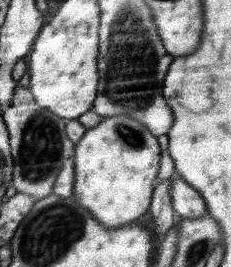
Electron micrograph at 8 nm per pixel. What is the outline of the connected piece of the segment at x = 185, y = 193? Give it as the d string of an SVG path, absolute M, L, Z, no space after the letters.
M174 175L168 193L177 218L198 219L207 215L207 204L203 196L186 180Z

